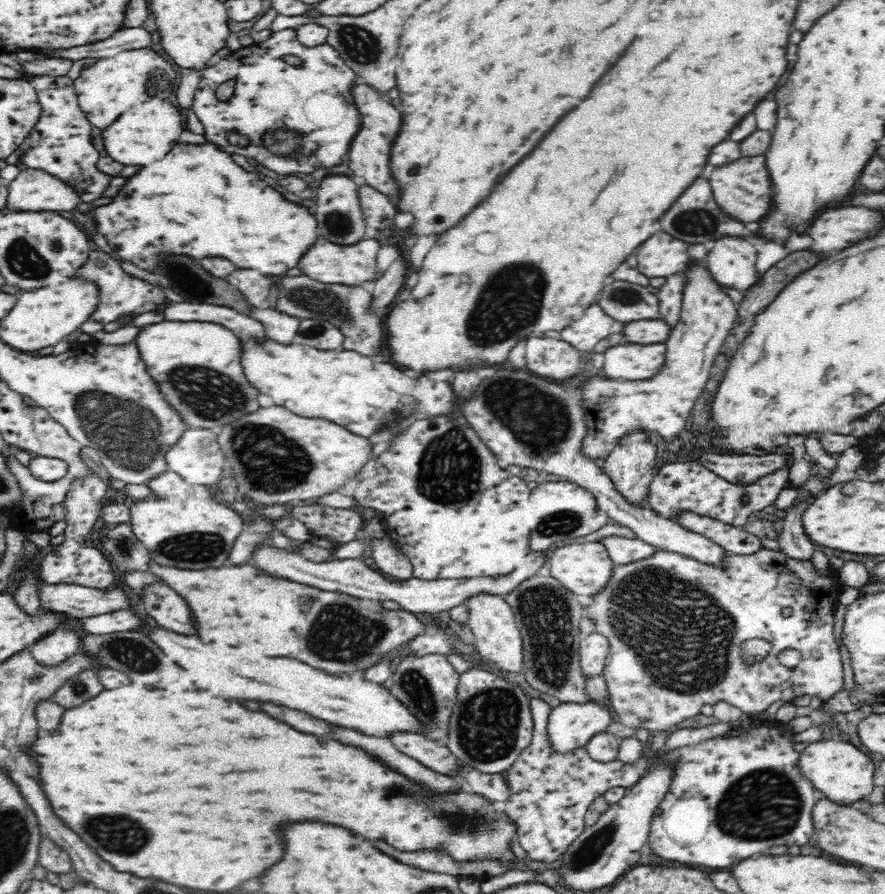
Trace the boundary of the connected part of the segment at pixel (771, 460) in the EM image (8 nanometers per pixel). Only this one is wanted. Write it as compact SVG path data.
M779 451L766 452L764 455L712 453L707 455L706 461L712 471L737 483L755 481L785 465L784 455Z

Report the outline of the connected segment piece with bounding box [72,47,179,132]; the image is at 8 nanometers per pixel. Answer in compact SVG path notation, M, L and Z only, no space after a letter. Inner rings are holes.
M146 47L120 51L116 56L96 60L90 68L82 70L78 80L72 80L72 88L80 112L103 132L106 126L110 126L122 112L126 112L136 102L146 102L150 98L168 98L176 90L178 78L179 71L175 64L170 64L164 56Z

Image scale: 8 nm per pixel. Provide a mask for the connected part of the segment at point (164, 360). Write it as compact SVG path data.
M164 320L147 326L138 334L136 341L139 342L140 353L143 354L152 377L156 378L156 381L163 387L164 395L184 417L188 426L218 431L224 424L232 424L234 420L260 410L260 402L258 402L260 390L246 378L247 374L244 373L242 338L230 328L214 322Z

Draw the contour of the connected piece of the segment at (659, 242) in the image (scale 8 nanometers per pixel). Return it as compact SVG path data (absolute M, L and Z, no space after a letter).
M659 231L635 252L640 272L648 278L670 277L682 273L690 262L687 242Z

